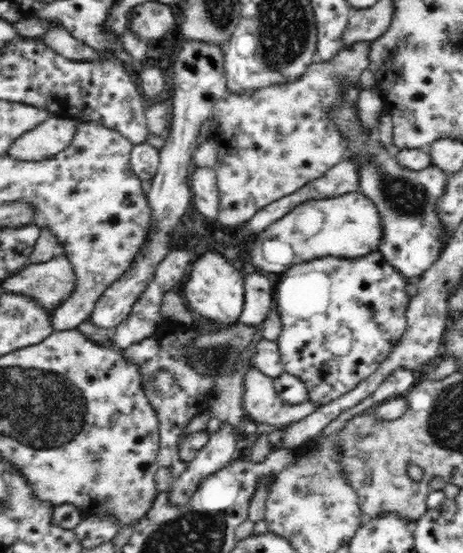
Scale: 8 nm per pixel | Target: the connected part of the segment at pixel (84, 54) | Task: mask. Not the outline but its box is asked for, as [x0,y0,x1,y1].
[37,25,99,60]

